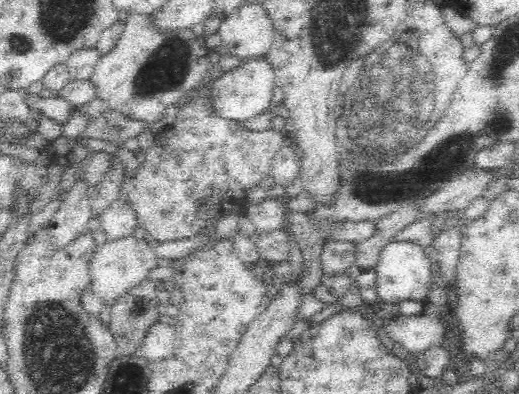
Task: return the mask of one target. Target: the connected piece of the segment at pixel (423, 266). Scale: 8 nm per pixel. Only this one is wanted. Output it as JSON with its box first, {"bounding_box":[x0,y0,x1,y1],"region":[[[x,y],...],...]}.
{"bounding_box":[375,241,434,304],"region":[[[390,241],[378,256],[378,262],[376,264],[376,281],[375,287],[378,293],[378,298],[386,304],[402,304],[402,302],[408,302],[408,300],[414,300],[414,302],[426,303],[426,296],[431,290],[430,279],[434,271],[434,263],[432,255],[428,255],[424,252],[424,248],[420,245],[412,243],[410,241]]]}

